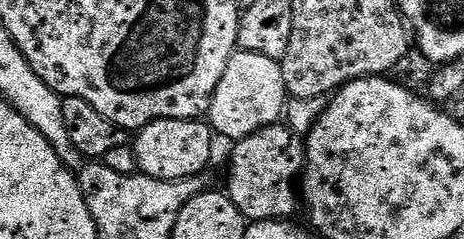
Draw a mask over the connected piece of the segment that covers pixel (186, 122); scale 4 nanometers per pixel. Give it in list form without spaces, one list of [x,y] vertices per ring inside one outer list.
[[[165,118],[149,122],[137,131],[135,142],[132,142],[137,169],[149,178],[156,180],[184,180],[196,178],[203,173],[202,169],[210,162],[210,149],[215,139],[205,121],[189,118]]]

